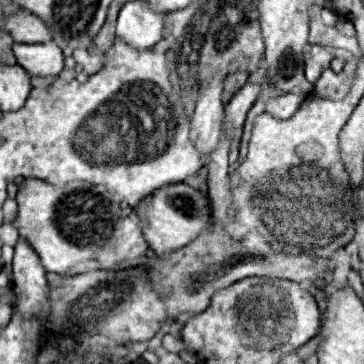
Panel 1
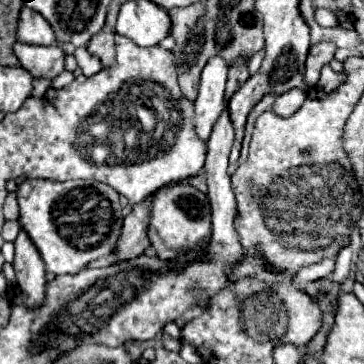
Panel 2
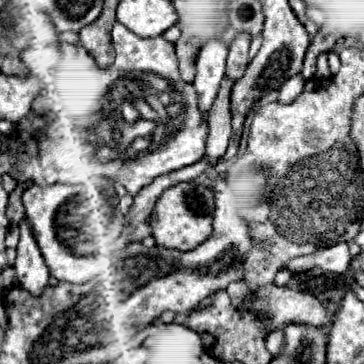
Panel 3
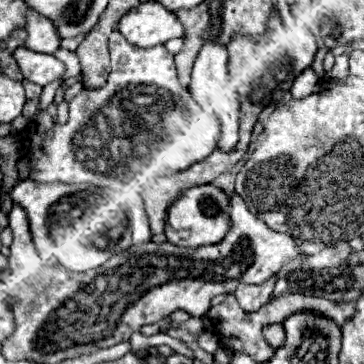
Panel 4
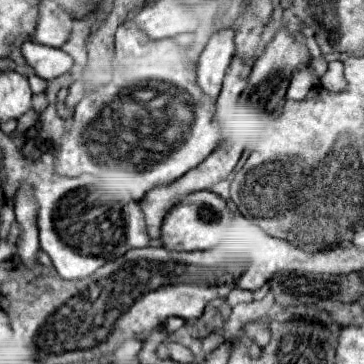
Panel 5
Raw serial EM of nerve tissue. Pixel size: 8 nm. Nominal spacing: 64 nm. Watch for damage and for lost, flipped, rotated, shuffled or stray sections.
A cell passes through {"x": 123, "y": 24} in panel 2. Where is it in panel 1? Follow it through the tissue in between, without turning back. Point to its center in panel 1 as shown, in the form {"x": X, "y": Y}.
{"x": 140, "y": 29}

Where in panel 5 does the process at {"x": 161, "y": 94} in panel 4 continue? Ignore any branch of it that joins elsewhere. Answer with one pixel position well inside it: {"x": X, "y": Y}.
{"x": 104, "y": 141}

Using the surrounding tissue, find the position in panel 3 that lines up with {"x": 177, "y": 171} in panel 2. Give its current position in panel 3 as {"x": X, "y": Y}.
{"x": 174, "y": 164}

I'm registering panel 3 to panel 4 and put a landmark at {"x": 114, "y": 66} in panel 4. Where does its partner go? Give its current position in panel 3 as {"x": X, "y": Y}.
{"x": 117, "y": 53}

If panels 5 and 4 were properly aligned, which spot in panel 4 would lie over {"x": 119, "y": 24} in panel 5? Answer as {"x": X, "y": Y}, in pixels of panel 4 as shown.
{"x": 113, "y": 30}

